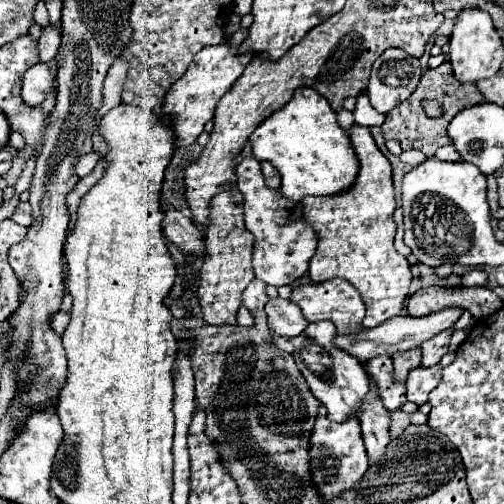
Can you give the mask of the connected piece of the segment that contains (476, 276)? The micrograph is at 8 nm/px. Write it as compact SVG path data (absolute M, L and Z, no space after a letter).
M472 269L472 271L468 271L468 273L462 275L462 285L464 285L464 287L486 285L486 281L488 281L488 277L486 277L486 273L484 273L482 269Z

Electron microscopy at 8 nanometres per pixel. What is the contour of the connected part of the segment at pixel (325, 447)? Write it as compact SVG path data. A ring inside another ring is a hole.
M324 413L316 417L310 437L310 471L314 487L318 487L324 501L336 499L342 491L350 491L362 481L362 475L368 471L368 455L356 417L350 417L346 423L332 423Z

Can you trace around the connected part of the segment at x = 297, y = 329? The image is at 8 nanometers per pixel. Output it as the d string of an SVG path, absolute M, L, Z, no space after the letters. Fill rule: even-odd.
M270 299L266 303L266 315L268 315L268 327L272 335L280 337L296 337L300 335L310 321L302 315L300 307L294 305L290 299Z

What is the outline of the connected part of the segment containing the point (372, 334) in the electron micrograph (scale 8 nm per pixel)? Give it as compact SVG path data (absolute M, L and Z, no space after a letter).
M444 307L442 311L438 311L434 315L426 315L426 317L392 317L374 329L362 329L360 333L354 333L354 335L336 335L334 347L346 351L348 355L352 355L360 361L368 361L376 355L392 355L396 351L408 351L412 347L420 347L424 341L428 341L434 335L438 335L440 331L452 327L460 319L462 313L464 313L462 307Z

